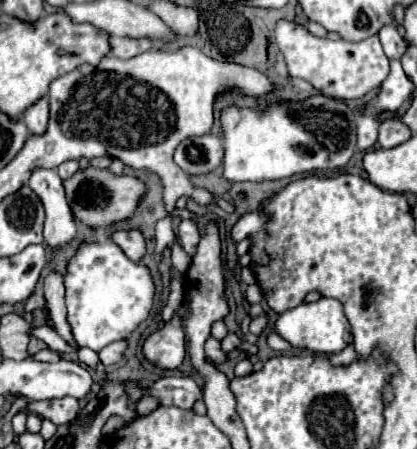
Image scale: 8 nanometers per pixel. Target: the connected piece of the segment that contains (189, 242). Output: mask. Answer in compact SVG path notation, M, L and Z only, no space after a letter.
M183 220L179 224L179 240L181 240L181 246L183 250L187 252L189 258L195 256L195 250L197 250L197 244L199 244L199 230L195 226L193 220Z

